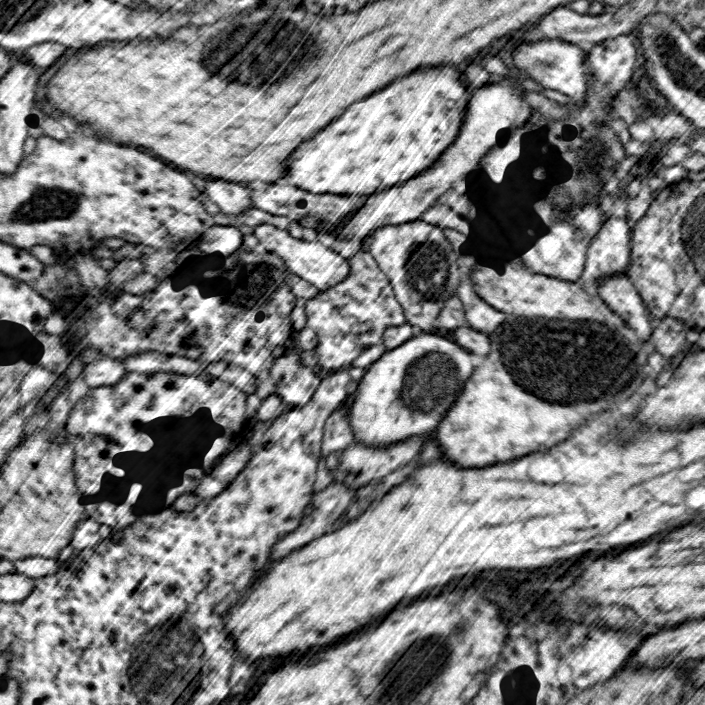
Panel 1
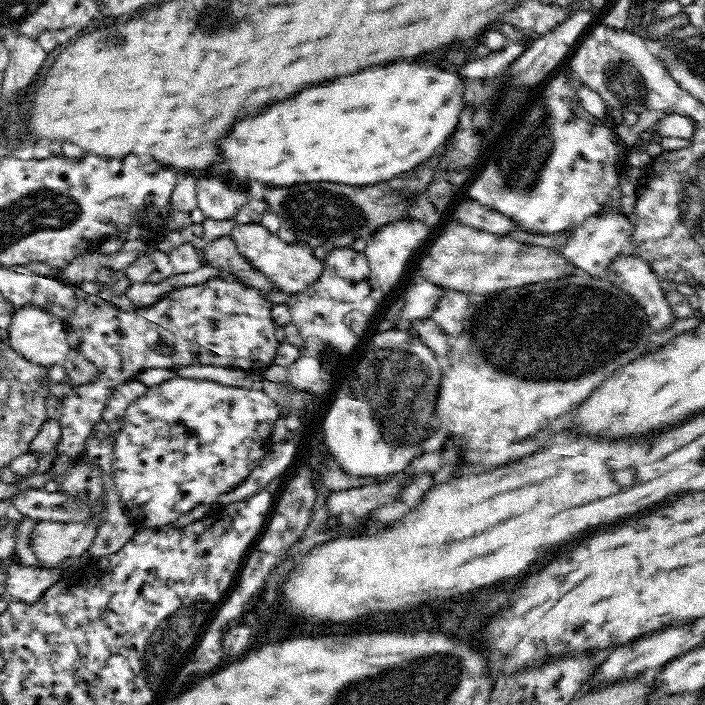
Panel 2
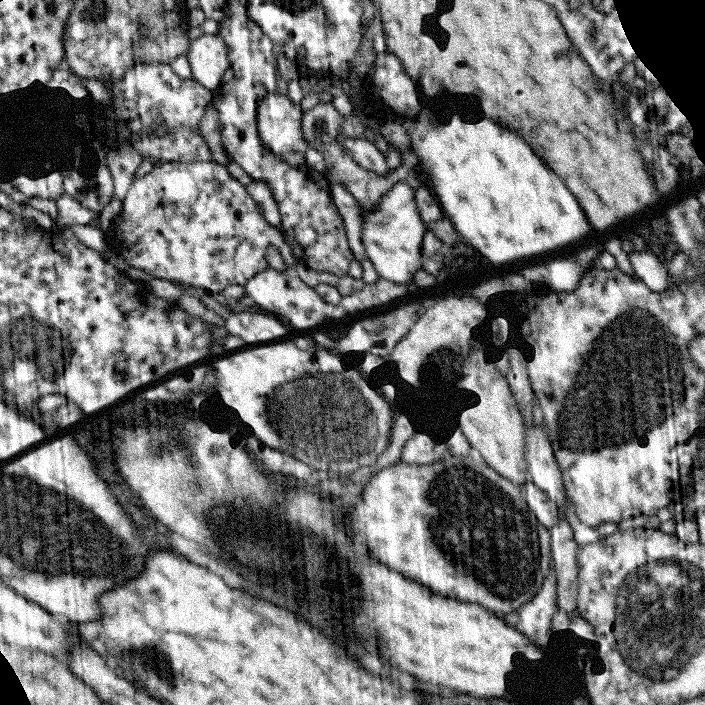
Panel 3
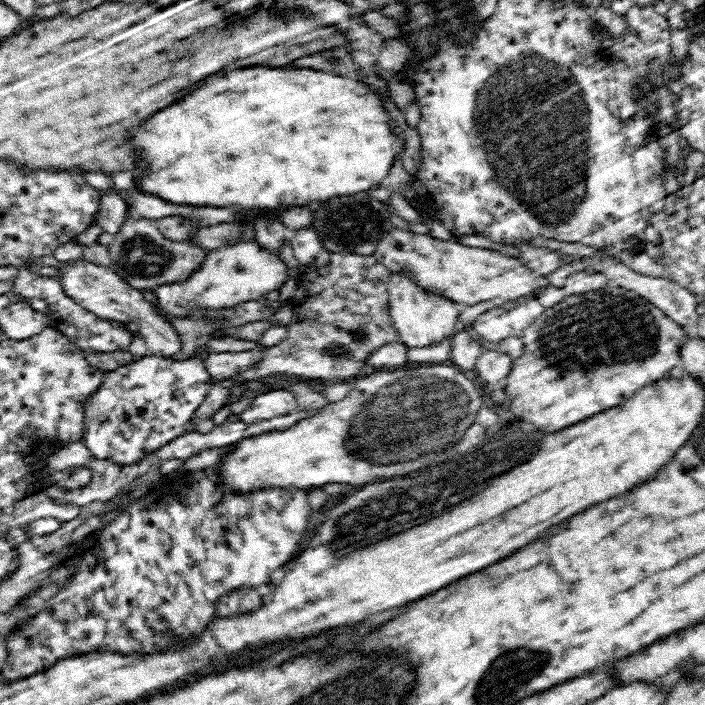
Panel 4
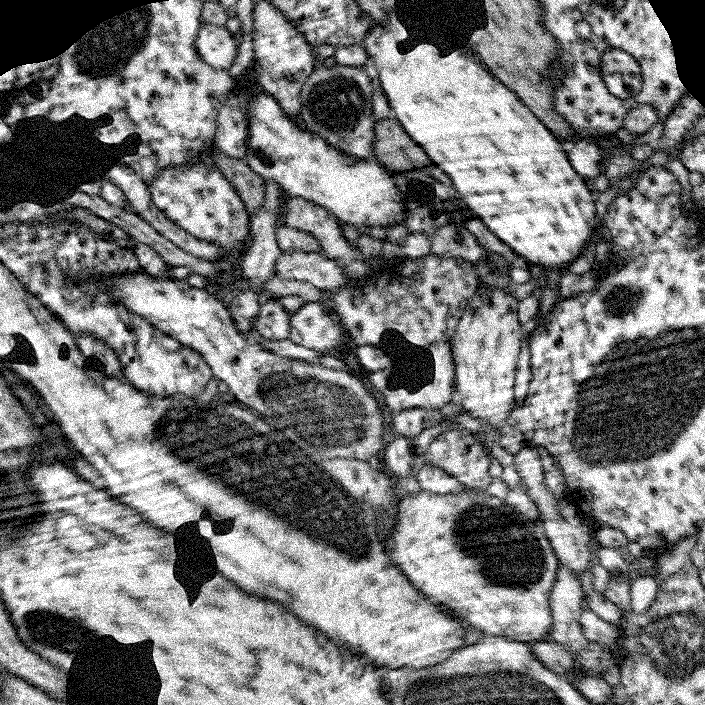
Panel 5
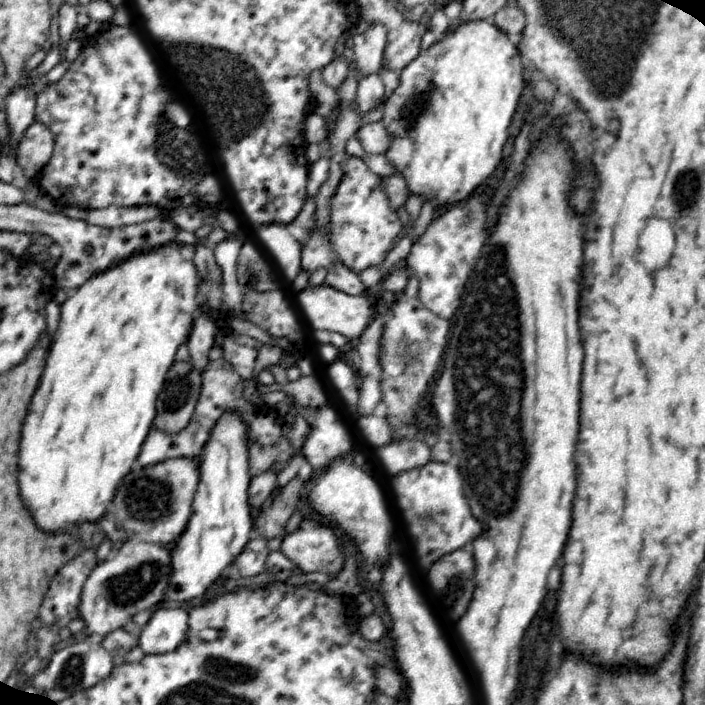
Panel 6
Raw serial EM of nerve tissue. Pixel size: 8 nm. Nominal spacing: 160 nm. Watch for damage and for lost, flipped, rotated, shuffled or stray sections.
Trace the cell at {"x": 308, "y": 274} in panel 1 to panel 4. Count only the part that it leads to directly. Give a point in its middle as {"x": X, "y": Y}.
{"x": 242, "y": 273}

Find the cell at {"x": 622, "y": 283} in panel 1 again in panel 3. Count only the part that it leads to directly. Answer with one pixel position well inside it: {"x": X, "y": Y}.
{"x": 537, "y": 618}

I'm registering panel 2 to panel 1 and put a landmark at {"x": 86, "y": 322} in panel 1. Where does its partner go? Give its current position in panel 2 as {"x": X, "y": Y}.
{"x": 117, "y": 343}

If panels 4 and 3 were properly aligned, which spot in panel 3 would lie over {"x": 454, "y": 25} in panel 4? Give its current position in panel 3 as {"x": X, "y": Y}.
{"x": 678, "y": 246}

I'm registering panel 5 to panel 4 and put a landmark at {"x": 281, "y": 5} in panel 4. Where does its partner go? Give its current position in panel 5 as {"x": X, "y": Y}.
{"x": 624, "y": 149}

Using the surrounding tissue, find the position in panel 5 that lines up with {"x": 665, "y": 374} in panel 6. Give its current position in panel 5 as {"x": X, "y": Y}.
{"x": 140, "y": 614}

